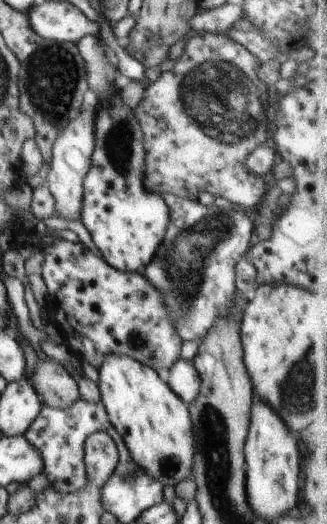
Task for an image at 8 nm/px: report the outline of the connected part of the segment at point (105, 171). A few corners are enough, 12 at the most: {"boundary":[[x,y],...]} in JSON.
{"boundary":[[96,109],[81,222],[118,272],[150,264],[170,210],[142,126]]}

